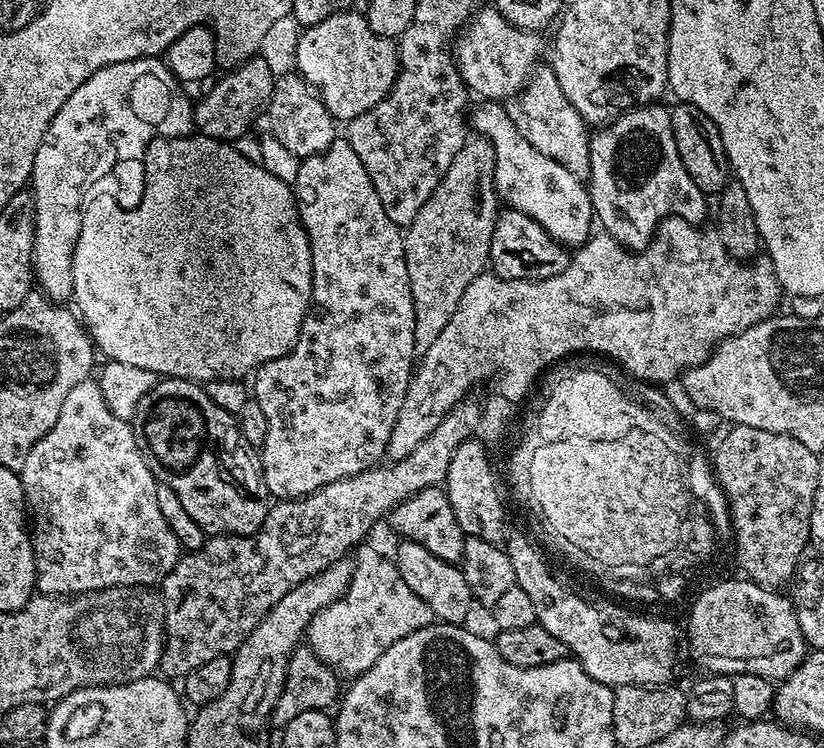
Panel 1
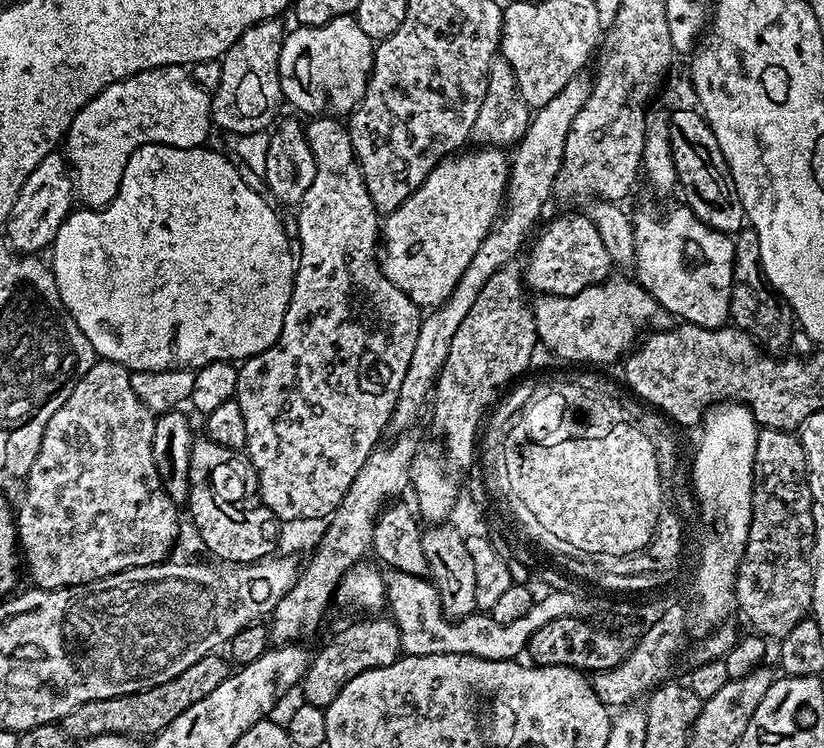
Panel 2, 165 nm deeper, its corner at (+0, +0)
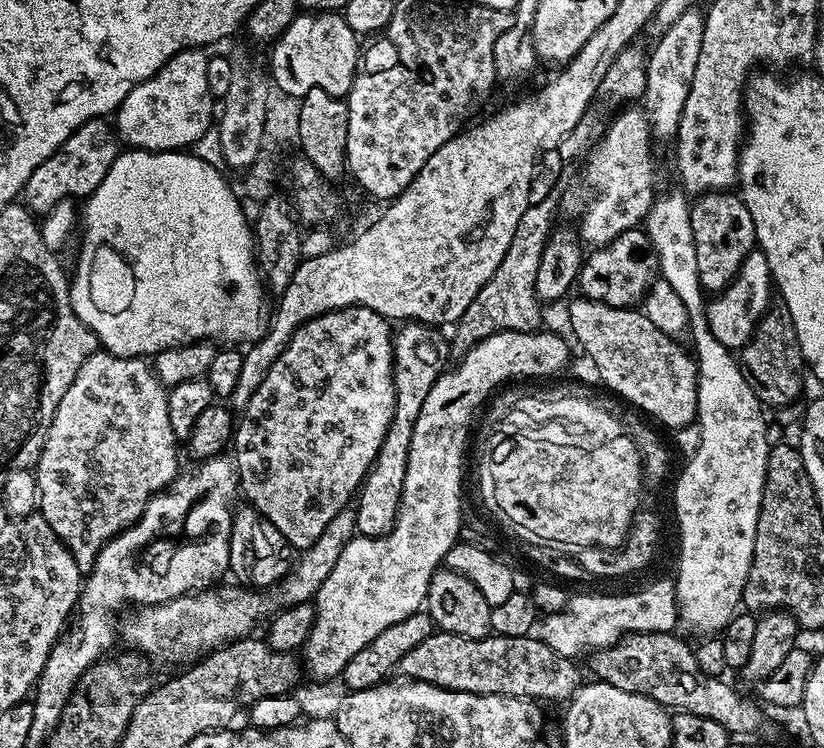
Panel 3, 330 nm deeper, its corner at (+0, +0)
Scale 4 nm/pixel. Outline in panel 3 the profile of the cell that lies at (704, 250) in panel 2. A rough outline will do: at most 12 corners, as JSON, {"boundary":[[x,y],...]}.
{"boundary":[[754,250],[707,301],[714,338],[743,349],[774,300],[770,262]]}

